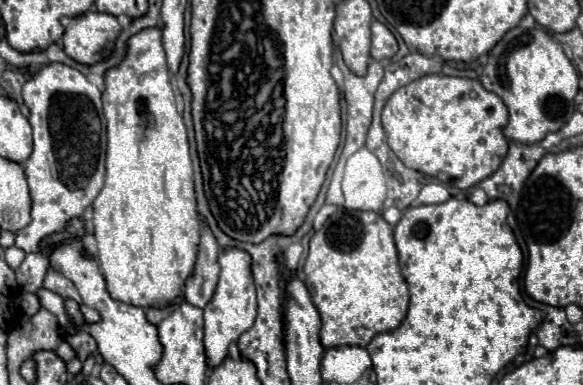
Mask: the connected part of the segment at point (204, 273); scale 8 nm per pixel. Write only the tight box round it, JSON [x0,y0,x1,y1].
[184,217,220,307]

